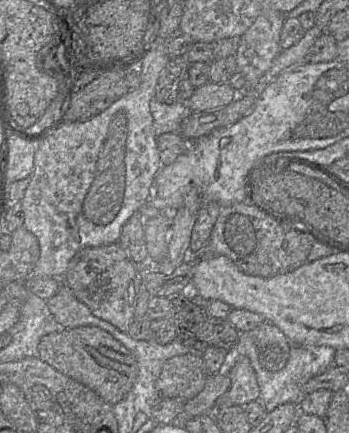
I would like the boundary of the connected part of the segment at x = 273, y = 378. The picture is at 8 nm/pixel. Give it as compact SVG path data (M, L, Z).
M249 332L240 333L238 343L235 347L235 355L244 355L249 358L251 366L256 374L260 390L260 401L267 412L270 412L279 405L285 403L294 403L299 406L304 398L303 385L312 377L326 371L325 367L321 367L317 363L317 360L310 348L312 347L292 345L290 348L289 358L285 366L279 371L271 372L263 368L260 364L257 347L251 337L251 334Z

